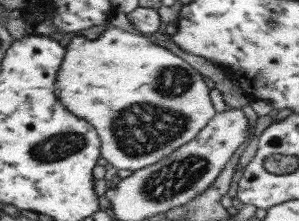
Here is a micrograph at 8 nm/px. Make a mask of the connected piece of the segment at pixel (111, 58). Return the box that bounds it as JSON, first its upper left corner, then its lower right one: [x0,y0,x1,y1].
[55,24,217,173]

